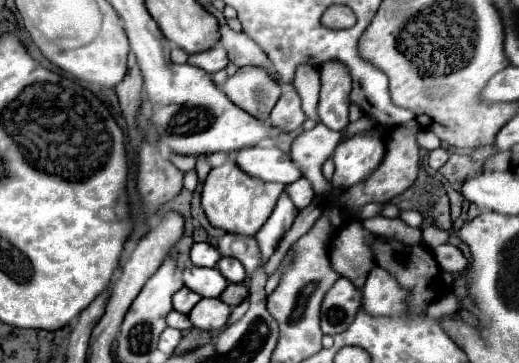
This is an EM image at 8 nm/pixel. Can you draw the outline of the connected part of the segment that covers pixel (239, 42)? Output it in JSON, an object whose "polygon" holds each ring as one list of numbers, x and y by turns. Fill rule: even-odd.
{"polygon":[[220,24,218,32,220,32,218,44,228,52,230,64,234,64,234,66,262,66,274,76,274,68,270,68,270,60,266,60,266,54,244,32,234,32,226,24]]}

